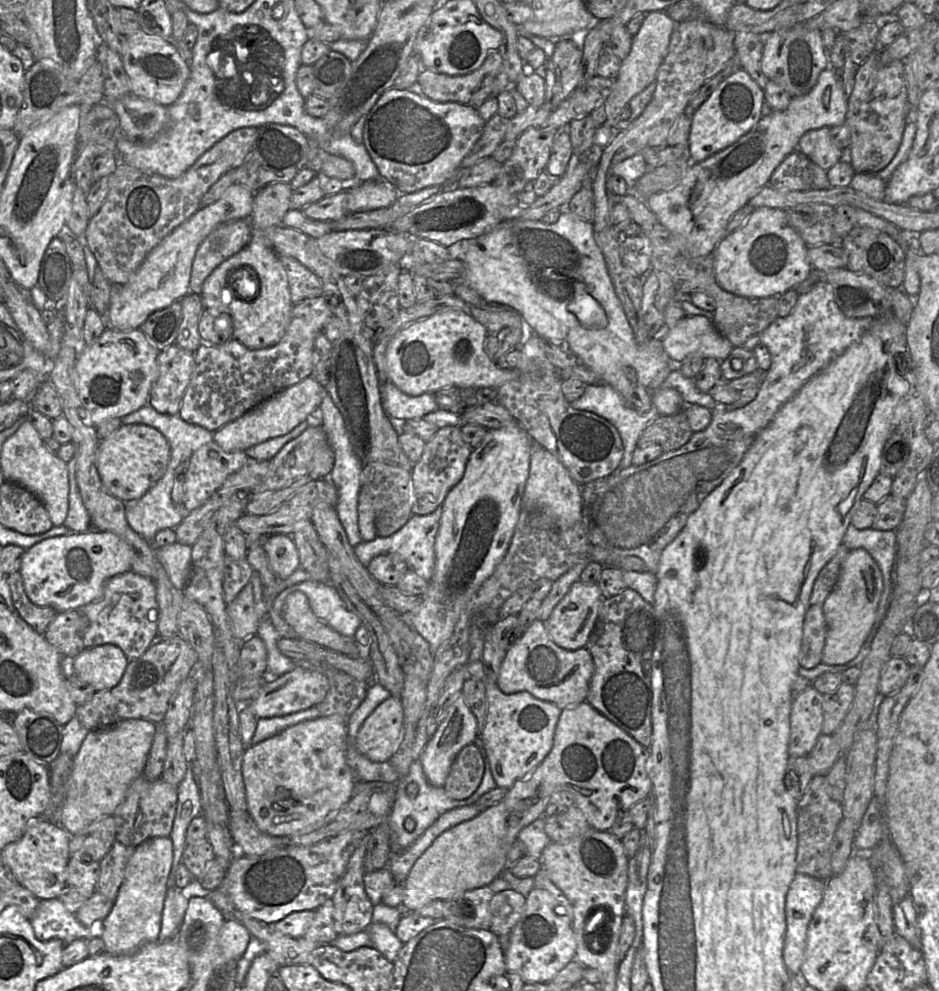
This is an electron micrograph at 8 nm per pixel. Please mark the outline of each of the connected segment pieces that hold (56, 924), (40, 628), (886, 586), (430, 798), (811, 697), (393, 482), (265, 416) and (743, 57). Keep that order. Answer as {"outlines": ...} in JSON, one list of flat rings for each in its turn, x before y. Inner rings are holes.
{"outlines":[[[58,898,39,900,36,912,29,921,41,942,57,938,67,945,77,939,89,941,95,935,100,936,101,925,96,928,82,925]],[[20,571,7,576,11,592,11,599,20,617,35,632,44,634,50,622,57,615,57,611,50,607,40,607,33,604,24,589,24,583]],[[851,524,848,526,844,535,842,541,843,545,849,550,858,548,865,549,877,563,883,578,883,592,874,624,859,654,852,661,847,663,847,669,851,667,860,667,869,653,874,637,887,613,893,588,896,541,895,531,880,531,873,528,858,530]],[[477,737,474,744,478,747,481,756,484,761,484,775,478,789,466,800,453,800,450,799,442,787,431,786,423,773,422,765,420,761,415,761,410,767,409,773,405,777,401,777,395,784,396,796,392,810,388,816,387,825,389,828,390,848,392,849,392,855,396,852,401,852,411,846,437,819,444,813,463,806,470,806,475,804,478,799,487,792,494,789,496,783,494,781,490,763,485,752,482,740],[410,783,414,783,418,787,418,794,416,797,410,797,407,793,407,787],[407,818,411,818,415,822,415,829,409,832,405,829,404,823]],[[812,684,792,701,789,757,806,757,813,749,823,725,823,695]],[[383,462,364,465,359,496,362,493,371,497,377,537,386,538,394,535,404,527,413,515,413,484,410,470]],[[308,377,298,384,278,392,256,408,226,424,214,432,213,440,224,451,232,452,245,451,251,446,286,435,319,410,324,395,325,390,322,386,313,377]],[[737,32,734,38,735,54,741,69,764,90,768,78,761,69,763,57,763,36,751,32]]]}

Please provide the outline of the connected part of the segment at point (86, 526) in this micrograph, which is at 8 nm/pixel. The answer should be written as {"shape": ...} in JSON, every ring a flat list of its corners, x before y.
{"shape":[[73,457,70,462,67,463,69,477,69,509,64,526,74,533,85,533,93,528,76,483,76,462,77,457]]}

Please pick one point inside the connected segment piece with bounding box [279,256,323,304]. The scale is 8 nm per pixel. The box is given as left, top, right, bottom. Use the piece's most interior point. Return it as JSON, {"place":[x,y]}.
{"place":[303,283]}

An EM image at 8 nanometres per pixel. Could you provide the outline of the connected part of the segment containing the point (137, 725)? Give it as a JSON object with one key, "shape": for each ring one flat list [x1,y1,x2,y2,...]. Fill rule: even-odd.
{"shape":[[126,719,105,729,89,731,73,758,73,768,66,782,65,796,55,823,64,828,70,836,74,836,95,820,112,816,124,800,132,782,143,774,155,731,156,724,143,719]]}

